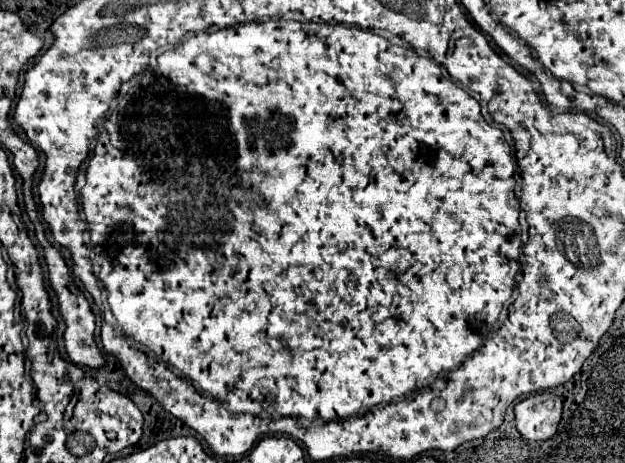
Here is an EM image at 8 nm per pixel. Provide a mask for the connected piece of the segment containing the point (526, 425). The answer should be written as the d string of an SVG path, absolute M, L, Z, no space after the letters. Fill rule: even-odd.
M538 393L522 399L514 407L516 429L528 441L550 439L562 417L562 399L554 393Z

